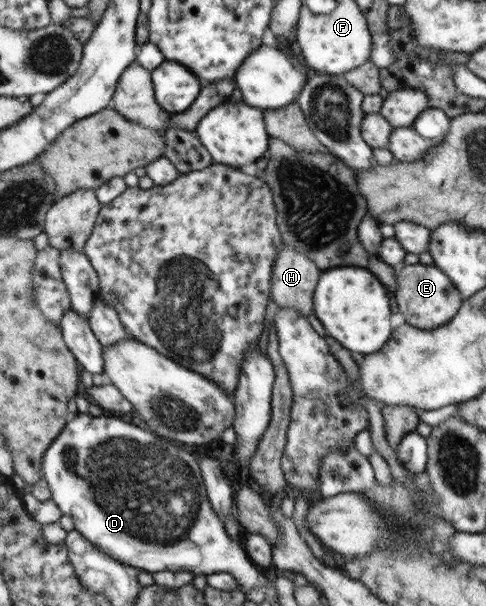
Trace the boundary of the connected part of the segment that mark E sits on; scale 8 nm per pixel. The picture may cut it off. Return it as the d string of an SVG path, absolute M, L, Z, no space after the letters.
M416 263L403 264L397 273L397 285L394 292L399 312L404 314L406 323L416 328L438 328L452 320L462 306L463 298L455 284L434 265Z

